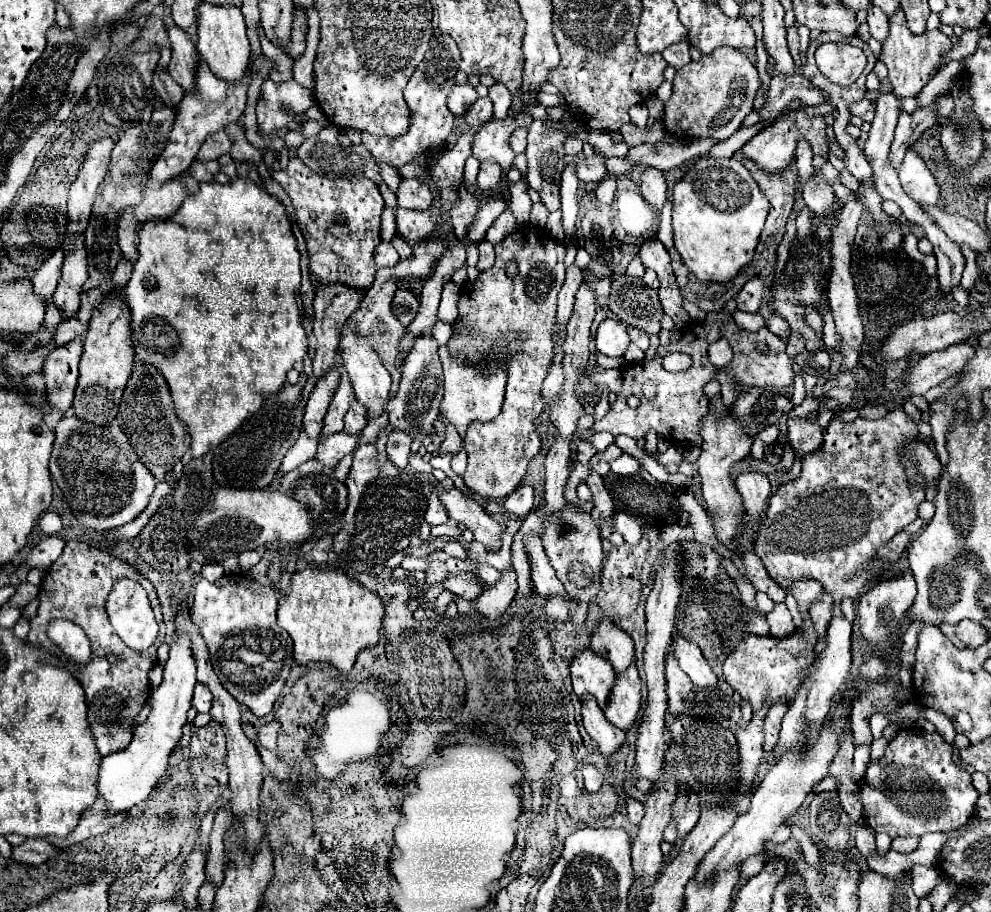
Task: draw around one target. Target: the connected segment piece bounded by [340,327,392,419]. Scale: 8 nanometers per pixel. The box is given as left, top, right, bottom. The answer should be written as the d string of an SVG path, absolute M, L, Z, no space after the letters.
M342 327L342 353L344 353L344 365L346 365L346 371L352 379L352 387L354 387L354 393L356 393L356 399L364 405L366 413L368 413L368 419L374 419L378 415L382 415L386 411L386 403L390 399L390 385L392 385L392 379L390 379L390 373L384 369L384 365L380 363L376 351L372 351L372 347L368 345L366 339L360 339L356 337L352 331L348 331L346 327Z

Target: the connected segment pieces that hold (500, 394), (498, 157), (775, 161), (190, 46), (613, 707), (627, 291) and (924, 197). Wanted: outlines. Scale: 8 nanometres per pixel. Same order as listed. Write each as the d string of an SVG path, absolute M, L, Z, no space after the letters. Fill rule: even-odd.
M440 347L438 353L440 353L444 376L444 395L440 413L446 417L446 421L450 421L458 429L460 437L464 437L473 421L492 421L500 413L508 377L506 377L506 371L495 374L484 372L481 368L478 369L477 365L465 366L462 361L464 357L450 357L446 347ZM479 372L484 372L484 377Z
M522 109L514 111L512 117L506 117L502 121L492 119L486 125L482 125L474 133L472 141L472 157L478 161L496 161L502 167L502 173L508 177L508 171L514 167L514 151L508 147L508 137L518 127L528 127L532 123L532 117L524 113Z
M804 107L790 109L782 113L778 119L768 123L758 135L754 135L742 149L740 153L748 159L752 159L764 173L782 173L784 169L790 167L790 163L796 161L796 145L800 139L808 141L812 147L814 157L828 157L828 143L826 143L826 121L822 115L808 115Z
M176 25L168 27L168 35L170 35L170 41L172 41L172 61L168 65L168 73L174 77L174 81L184 91L192 91L194 81L196 81L196 69L198 69L198 63L200 63L200 55L194 49L196 45Z
M632 665L628 671L616 675L616 685L612 689L604 715L614 727L628 731L630 727L636 725L640 701L642 701L640 677L636 671L636 665Z
M612 273L610 281L610 311L628 327L658 335L662 329L660 319L664 315L658 293L644 285L642 279L628 277L626 273Z
M908 149L908 153L904 155L904 161L898 167L898 175L904 191L914 201L918 201L920 205L936 205L940 197L938 183L916 151Z

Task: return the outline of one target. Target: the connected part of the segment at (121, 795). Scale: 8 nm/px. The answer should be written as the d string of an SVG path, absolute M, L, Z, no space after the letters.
M176 631L170 643L170 655L164 663L164 681L150 695L150 715L148 719L134 729L132 743L108 757L102 759L98 775L98 791L106 799L108 809L114 813L130 809L144 801L154 789L156 781L164 775L168 757L182 737L182 727L186 723L186 713L192 707L192 689L196 685L196 663L192 657L192 641L188 633Z

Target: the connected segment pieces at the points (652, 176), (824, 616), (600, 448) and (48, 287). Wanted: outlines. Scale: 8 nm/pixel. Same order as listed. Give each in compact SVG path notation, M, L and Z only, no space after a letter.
M648 167L640 173L640 191L642 197L656 209L656 213L662 211L662 205L666 201L666 179L660 169Z
M824 593L824 597L812 605L812 619L814 619L816 629L820 631L820 633L818 633L818 635L820 635L820 641L824 639L826 629L828 629L828 623L830 623L830 619L832 619L830 609L832 609L832 597L830 597L828 593Z
M594 433L594 435L588 437L588 441L596 447L598 453L604 453L606 447L614 443L614 435L610 435L610 433Z
M64 249L56 251L50 259L46 259L42 263L40 269L36 269L32 283L34 283L34 291L42 297L52 297L58 281L60 281L60 269L62 269L62 261L64 261Z

